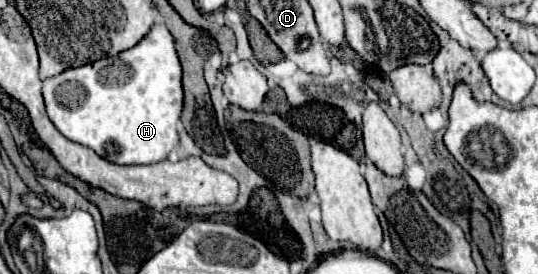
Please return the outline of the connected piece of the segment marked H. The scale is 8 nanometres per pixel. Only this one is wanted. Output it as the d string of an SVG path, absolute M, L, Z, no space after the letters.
M155 24L135 48L125 50L115 58L103 58L81 68L69 68L59 76L43 80L43 98L55 128L65 138L95 150L101 158L121 166L161 162L179 144L177 124L183 110L181 64L175 52L173 36L163 24Z

